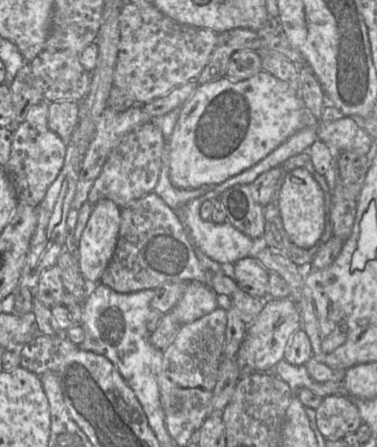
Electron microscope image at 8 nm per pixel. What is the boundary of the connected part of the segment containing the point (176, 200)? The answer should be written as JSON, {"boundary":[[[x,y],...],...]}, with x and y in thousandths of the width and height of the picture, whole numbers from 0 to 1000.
{"boundary":[[[440,315],[430,342],[430,365],[422,400],[406,430],[411,430],[454,468],[467,472],[475,488],[477,470],[509,445],[536,438],[576,414],[538,414],[520,423],[477,423],[464,418],[448,394],[448,324]]]}

